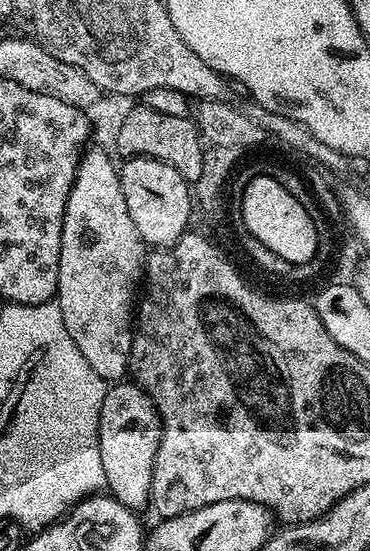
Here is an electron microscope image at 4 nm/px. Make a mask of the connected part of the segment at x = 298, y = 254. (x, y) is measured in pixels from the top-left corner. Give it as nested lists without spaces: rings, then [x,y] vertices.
[[[271,175],[254,177],[245,182],[242,193],[242,213],[248,231],[268,247],[268,251],[276,251],[280,259],[290,265],[308,264],[315,260],[318,247],[317,227],[304,206],[281,186]]]

